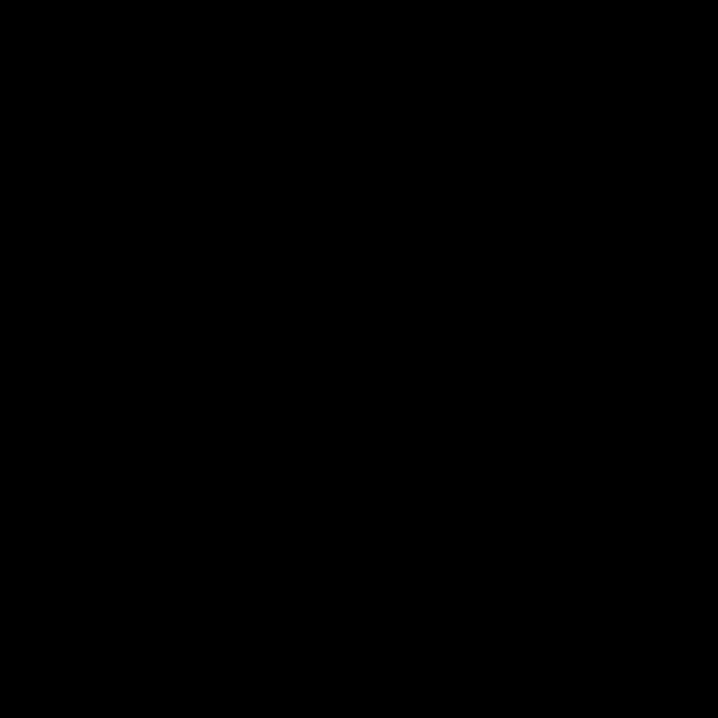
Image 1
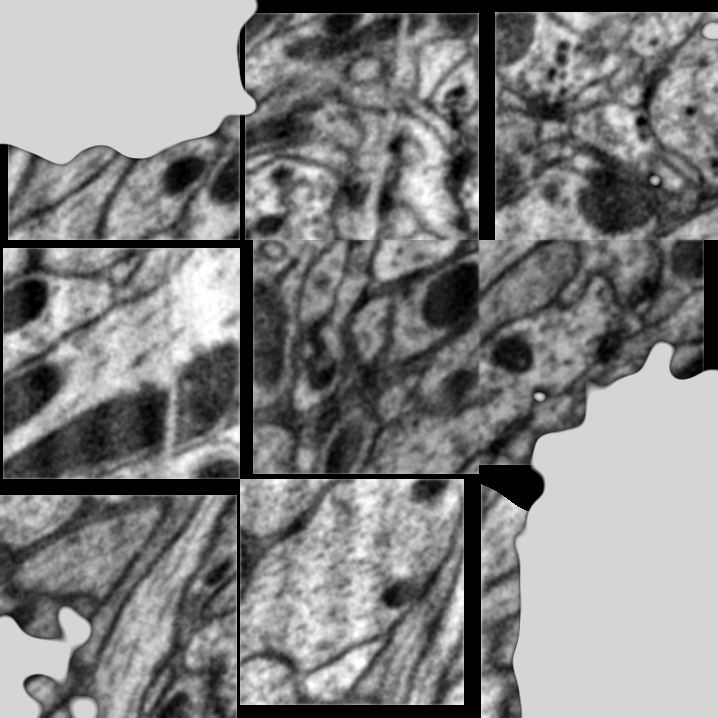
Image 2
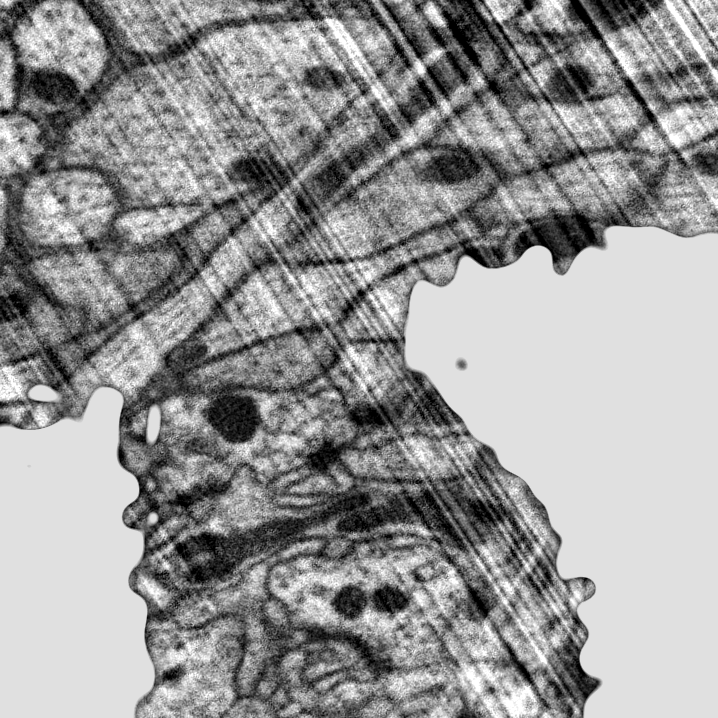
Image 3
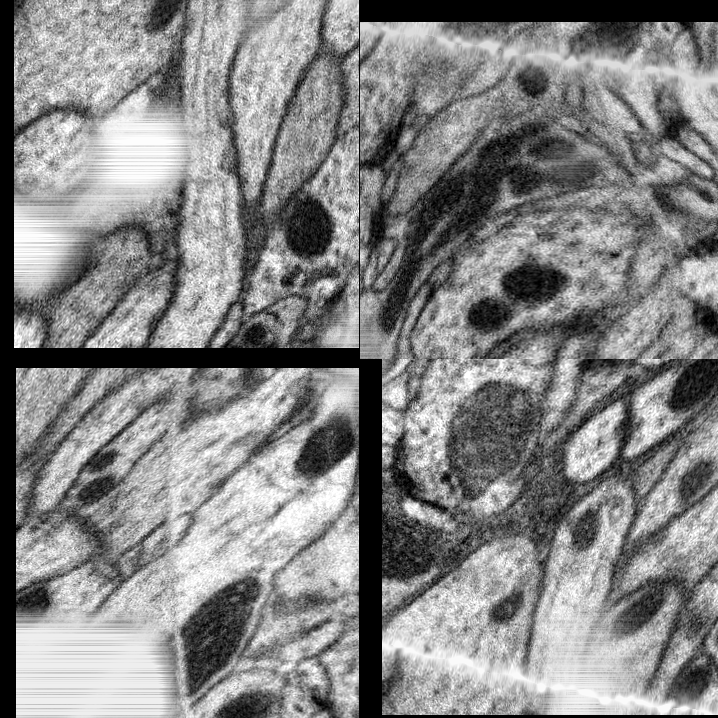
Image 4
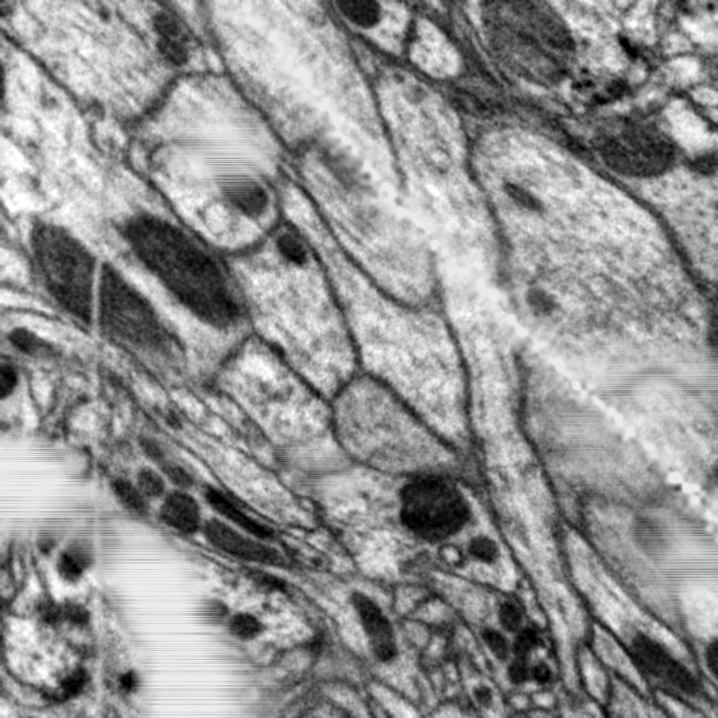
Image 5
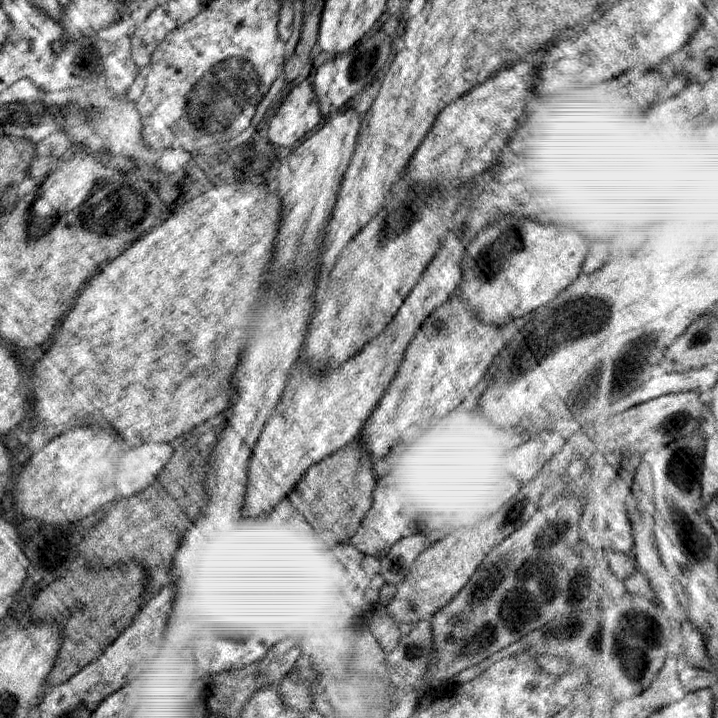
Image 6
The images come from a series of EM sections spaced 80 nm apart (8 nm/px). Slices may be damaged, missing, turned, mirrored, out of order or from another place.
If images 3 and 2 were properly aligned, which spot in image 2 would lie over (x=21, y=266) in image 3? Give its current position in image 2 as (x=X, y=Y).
(x=19, y=573)

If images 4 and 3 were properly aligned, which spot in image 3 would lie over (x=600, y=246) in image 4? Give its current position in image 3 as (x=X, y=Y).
(x=437, y=604)

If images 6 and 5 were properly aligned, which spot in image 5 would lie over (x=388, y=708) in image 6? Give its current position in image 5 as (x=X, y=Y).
(x=323, y=597)

